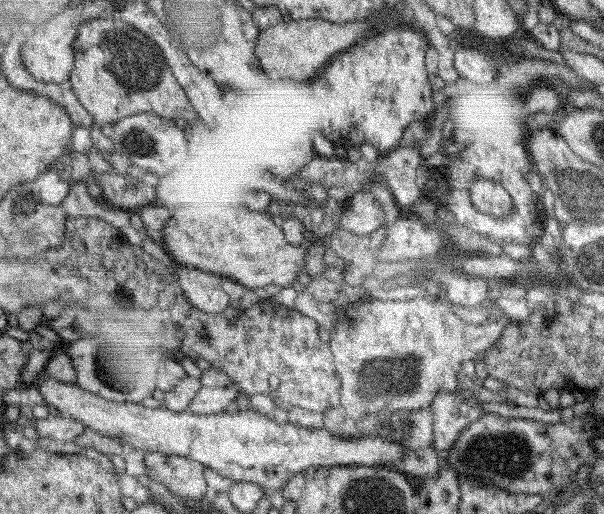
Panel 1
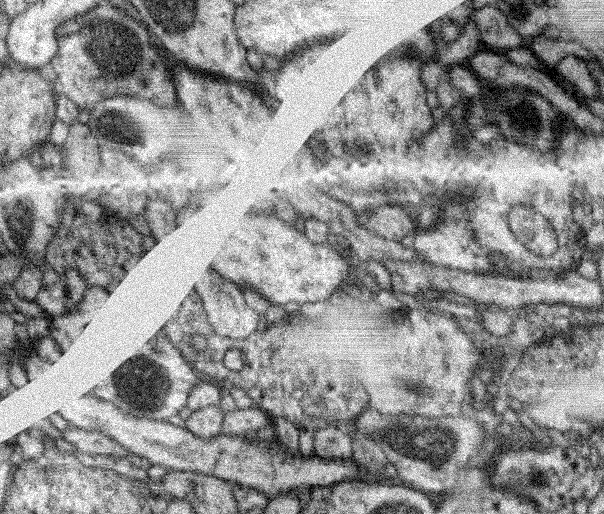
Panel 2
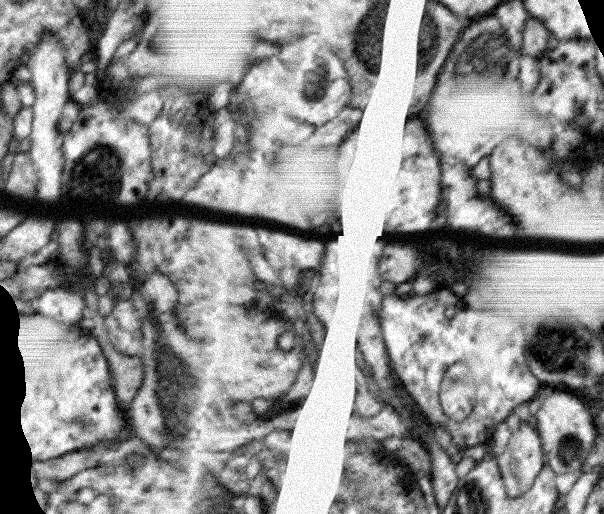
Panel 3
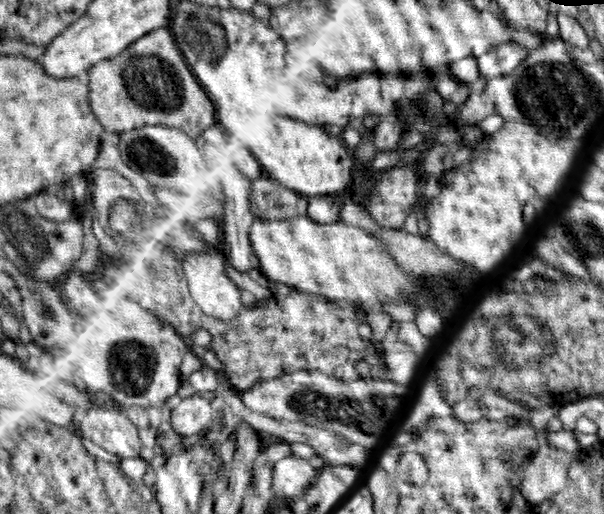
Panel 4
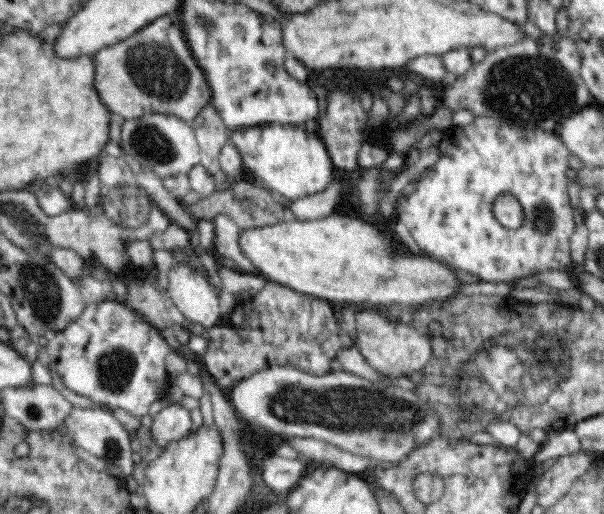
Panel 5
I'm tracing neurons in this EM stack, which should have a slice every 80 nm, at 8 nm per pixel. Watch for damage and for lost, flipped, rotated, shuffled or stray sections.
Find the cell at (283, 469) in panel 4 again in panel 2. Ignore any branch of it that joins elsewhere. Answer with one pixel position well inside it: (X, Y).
(280, 511)

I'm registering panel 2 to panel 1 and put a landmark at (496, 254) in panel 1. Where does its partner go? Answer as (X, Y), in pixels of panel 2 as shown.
(526, 276)

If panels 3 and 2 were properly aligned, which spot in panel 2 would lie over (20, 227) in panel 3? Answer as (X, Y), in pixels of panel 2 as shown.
(205, 503)

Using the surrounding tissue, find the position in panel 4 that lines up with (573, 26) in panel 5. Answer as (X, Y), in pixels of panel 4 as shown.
(599, 30)

